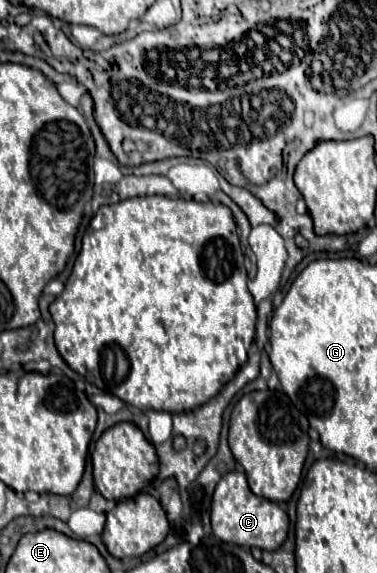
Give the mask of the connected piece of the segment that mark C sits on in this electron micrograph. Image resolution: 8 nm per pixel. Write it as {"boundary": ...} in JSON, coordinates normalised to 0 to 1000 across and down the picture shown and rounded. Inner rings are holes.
{"boundary":[[[618,820],[586,831],[576,841],[560,880],[560,921],[565,932],[592,946],[618,946],[655,956],[682,953],[692,960],[735,960],[761,939],[767,904],[729,876],[687,869],[666,859],[650,824]]]}

